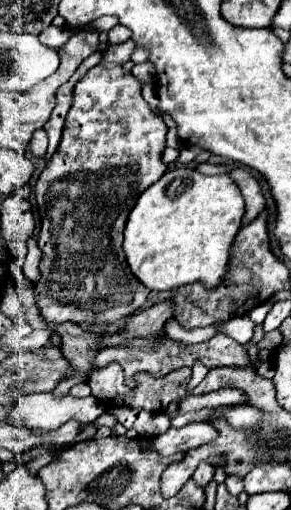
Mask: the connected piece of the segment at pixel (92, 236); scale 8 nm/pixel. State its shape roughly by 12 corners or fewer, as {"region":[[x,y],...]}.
{"region":[[109,46],[35,184],[47,322],[151,292],[121,242],[167,124]]}

